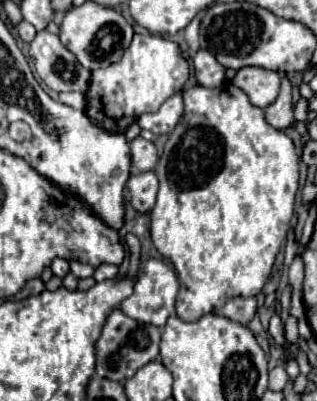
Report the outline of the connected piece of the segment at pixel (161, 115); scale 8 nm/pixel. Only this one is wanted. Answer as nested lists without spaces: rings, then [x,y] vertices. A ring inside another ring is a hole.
[[[177,93],[177,95],[169,97],[159,107],[159,111],[141,115],[137,119],[137,123],[141,129],[149,129],[155,135],[163,135],[163,133],[171,133],[175,129],[181,115],[183,115],[183,99],[181,99],[181,93]]]

